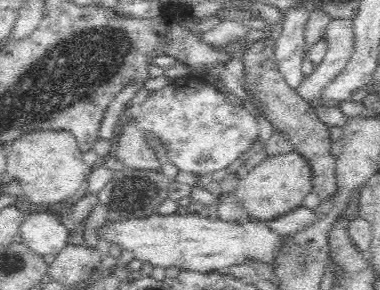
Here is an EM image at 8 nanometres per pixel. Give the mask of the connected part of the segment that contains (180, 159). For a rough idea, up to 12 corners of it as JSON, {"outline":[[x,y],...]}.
{"outline":[[171,81],[134,110],[164,161],[199,177],[259,140],[219,89]]}

